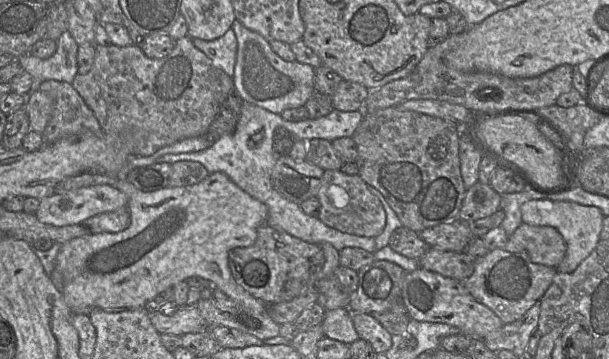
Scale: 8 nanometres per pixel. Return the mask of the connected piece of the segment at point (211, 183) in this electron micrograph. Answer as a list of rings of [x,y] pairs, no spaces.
[[[215,172],[209,174],[205,179],[197,184],[183,187],[170,187],[151,191],[143,192],[137,189],[126,179],[118,179],[115,181],[114,186],[121,192],[125,193],[128,197],[128,209],[130,212],[130,224],[129,226],[117,233],[88,233],[82,237],[72,239],[68,242],[62,243],[60,250],[55,259],[55,266],[49,277],[52,280],[56,288],[62,293],[63,298],[70,308],[73,315],[76,314],[88,314],[94,308],[100,308],[108,312],[120,312],[125,310],[134,310],[143,307],[150,307],[153,303],[154,298],[164,290],[172,288],[175,284],[181,281],[186,281],[192,276],[198,276],[208,280],[214,288],[218,288],[226,294],[228,298],[231,298],[243,306],[255,311],[255,312],[266,312],[267,305],[261,300],[258,300],[251,296],[245,291],[240,285],[236,283],[233,276],[231,275],[228,266],[228,252],[231,249],[237,247],[249,247],[253,245],[257,238],[257,229],[261,225],[267,225],[266,220],[268,216],[268,208],[261,201],[255,199],[247,192],[237,186],[225,173]]]

